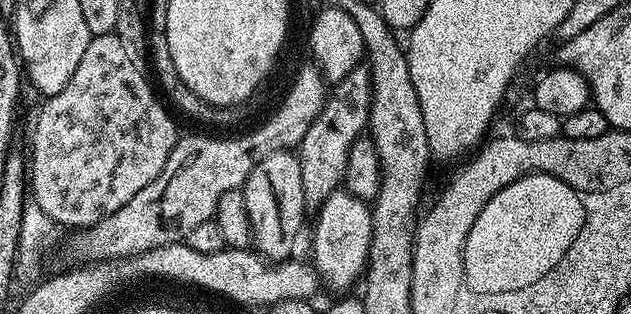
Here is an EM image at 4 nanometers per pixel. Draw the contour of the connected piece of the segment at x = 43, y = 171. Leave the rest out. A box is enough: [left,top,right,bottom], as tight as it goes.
[27,32,179,231]

